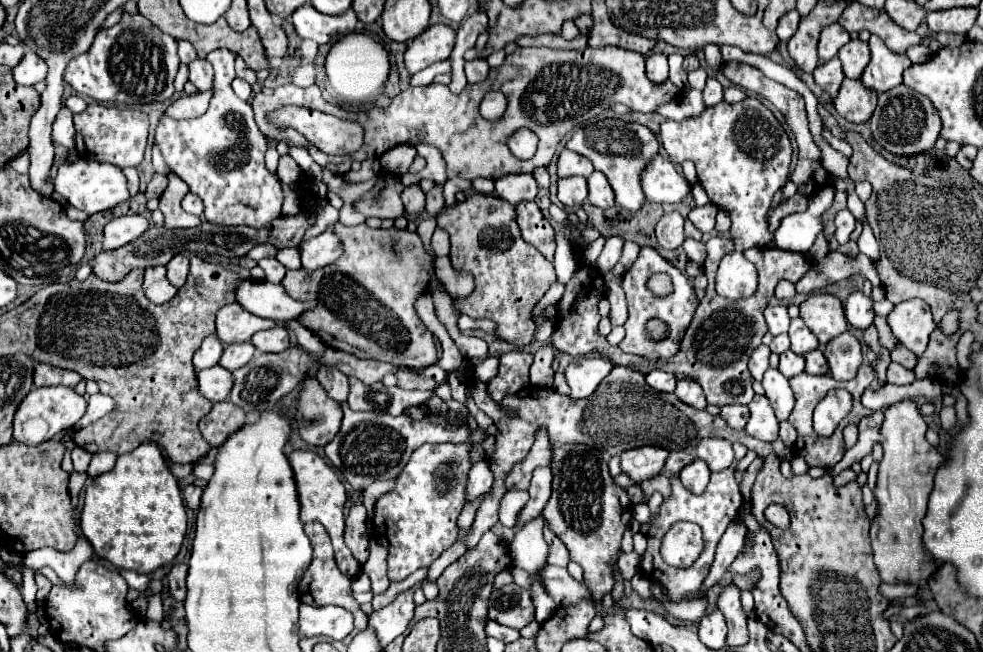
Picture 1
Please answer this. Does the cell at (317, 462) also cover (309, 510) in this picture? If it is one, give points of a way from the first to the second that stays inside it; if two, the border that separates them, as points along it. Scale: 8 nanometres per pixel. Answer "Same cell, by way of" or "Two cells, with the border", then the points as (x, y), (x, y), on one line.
Same cell, by way of (312, 479), (306, 502)

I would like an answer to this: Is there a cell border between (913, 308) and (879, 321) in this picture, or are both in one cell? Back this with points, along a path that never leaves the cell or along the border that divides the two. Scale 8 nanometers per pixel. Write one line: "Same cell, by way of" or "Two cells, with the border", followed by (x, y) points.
Two cells, with the border (886, 316), (888, 325), (892, 330), (892, 335), (894, 335), (894, 337), (896, 337), (896, 339), (898, 339), (899, 342)

